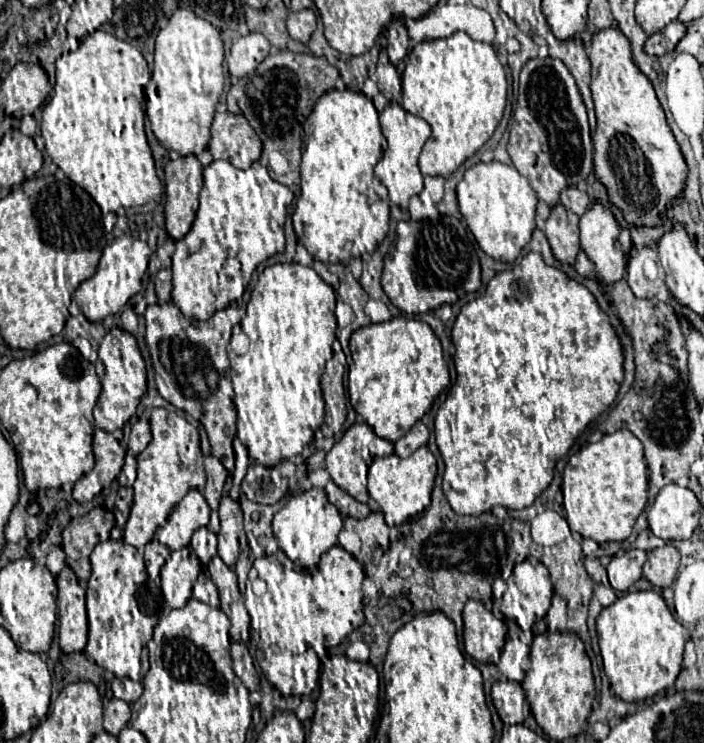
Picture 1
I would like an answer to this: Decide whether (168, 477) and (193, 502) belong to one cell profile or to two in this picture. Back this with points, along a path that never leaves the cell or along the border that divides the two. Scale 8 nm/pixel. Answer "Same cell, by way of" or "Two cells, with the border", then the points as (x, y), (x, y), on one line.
Two cells, with the border (156, 537), (157, 532), (168, 521), (170, 513), (174, 511), (176, 505), (182, 501), (189, 490), (198, 489), (198, 491), (203, 492)

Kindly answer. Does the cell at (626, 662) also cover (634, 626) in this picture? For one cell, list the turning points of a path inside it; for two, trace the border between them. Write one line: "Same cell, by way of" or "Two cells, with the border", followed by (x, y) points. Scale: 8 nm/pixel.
Same cell, by way of (625, 644)

